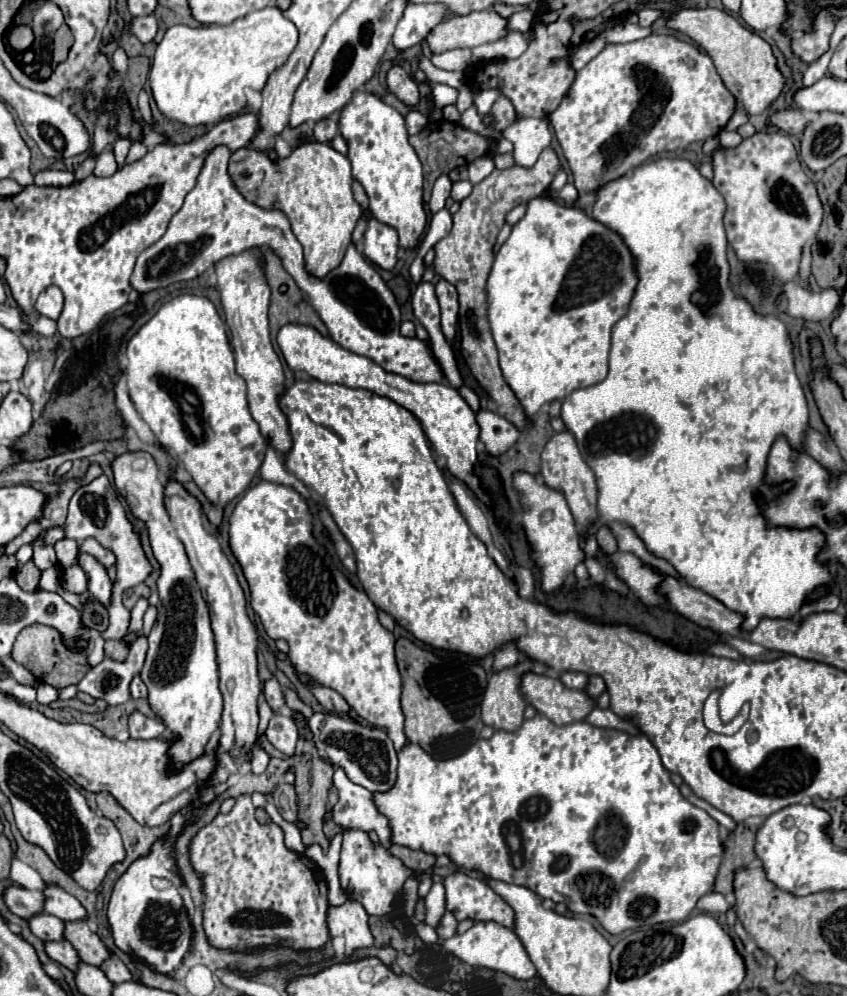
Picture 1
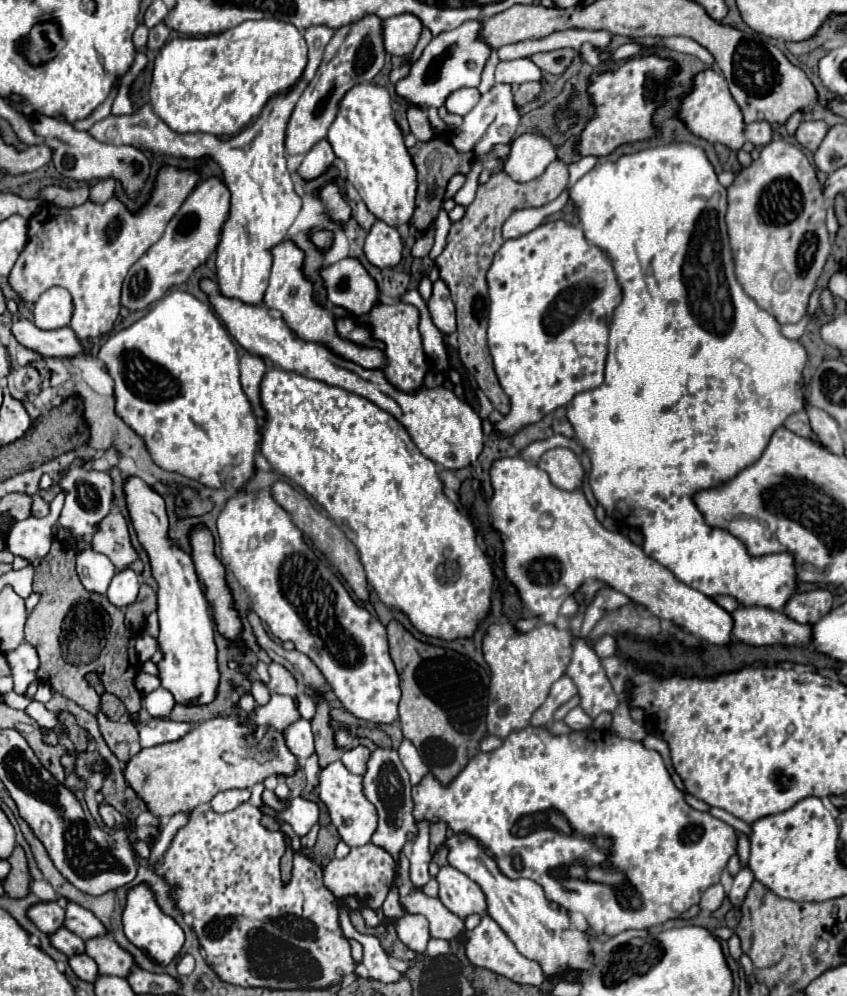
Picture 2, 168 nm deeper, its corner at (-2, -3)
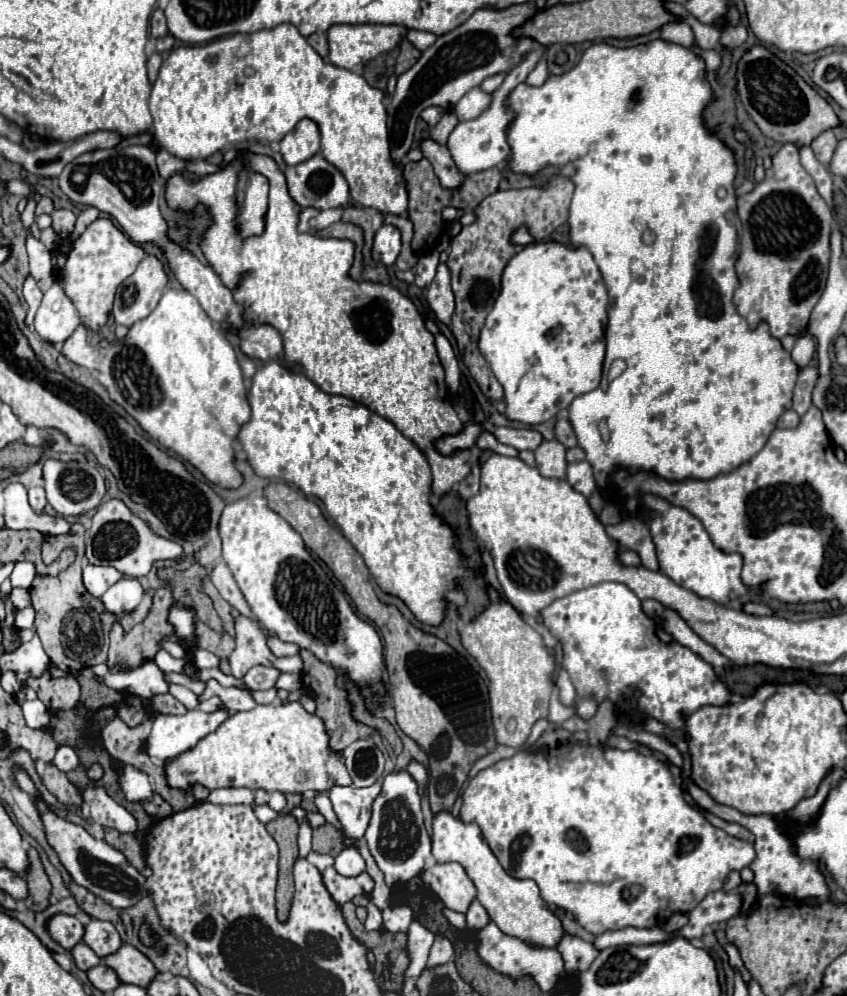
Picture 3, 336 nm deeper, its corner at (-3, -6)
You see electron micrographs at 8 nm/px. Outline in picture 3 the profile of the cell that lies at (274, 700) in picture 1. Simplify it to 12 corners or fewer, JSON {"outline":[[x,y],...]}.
{"outline":[[298,702],[232,714],[174,762],[190,792],[352,786]]}

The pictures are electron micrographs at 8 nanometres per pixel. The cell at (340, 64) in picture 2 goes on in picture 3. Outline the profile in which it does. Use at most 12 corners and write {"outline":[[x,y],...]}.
{"outline":[[310,120],[286,134],[280,152],[296,166],[320,150],[318,126]]}

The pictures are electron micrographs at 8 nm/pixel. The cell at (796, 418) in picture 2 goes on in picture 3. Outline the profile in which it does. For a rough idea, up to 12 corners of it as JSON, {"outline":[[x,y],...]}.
{"outline":[[786,410],[778,420],[778,428],[794,428],[800,416]]}

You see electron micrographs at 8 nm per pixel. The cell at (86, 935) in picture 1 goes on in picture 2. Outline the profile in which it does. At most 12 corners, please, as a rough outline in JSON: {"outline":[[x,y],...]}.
{"outline":[[109,935],[87,939],[101,975],[125,977],[133,957]]}

